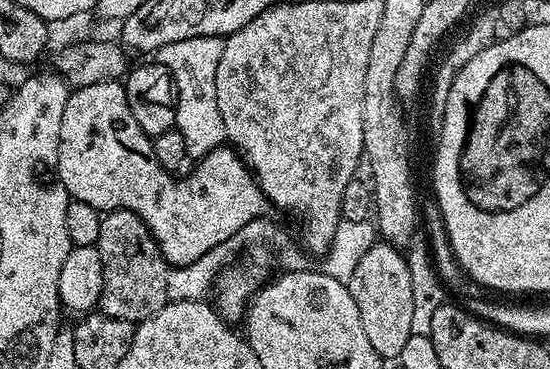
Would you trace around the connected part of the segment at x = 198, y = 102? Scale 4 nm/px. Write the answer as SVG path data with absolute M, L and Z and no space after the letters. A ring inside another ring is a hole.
M193 37L173 41L160 51L160 60L174 77L176 90L176 128L183 133L186 152L201 159L223 144L226 129L218 110L216 95L216 67L222 58L224 41L221 37Z

